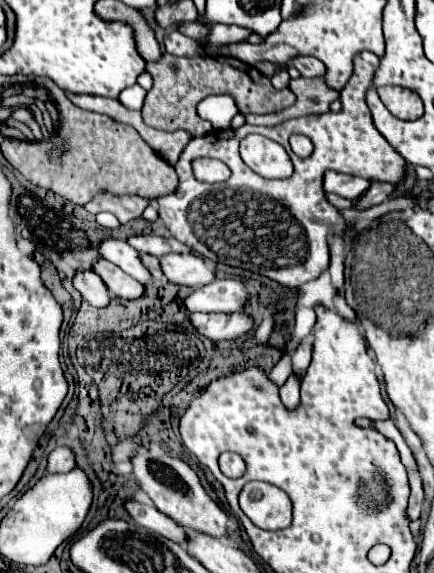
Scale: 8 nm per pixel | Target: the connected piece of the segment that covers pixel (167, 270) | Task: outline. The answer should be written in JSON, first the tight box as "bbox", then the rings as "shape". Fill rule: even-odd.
{"bbox":[161,254,215,288],"shape":[[[167,254],[161,258],[163,274],[169,282],[199,288],[215,280],[215,268],[197,254]]]}

